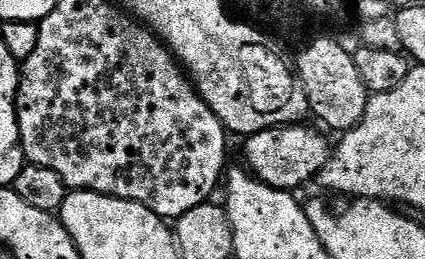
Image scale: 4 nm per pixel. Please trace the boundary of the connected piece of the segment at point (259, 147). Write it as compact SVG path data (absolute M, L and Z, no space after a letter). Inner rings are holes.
M296 123L250 134L243 145L246 168L269 187L296 191L295 189L301 188L306 181L314 182L331 158L333 145L332 142L327 142L328 134L323 133L310 129L307 123Z

